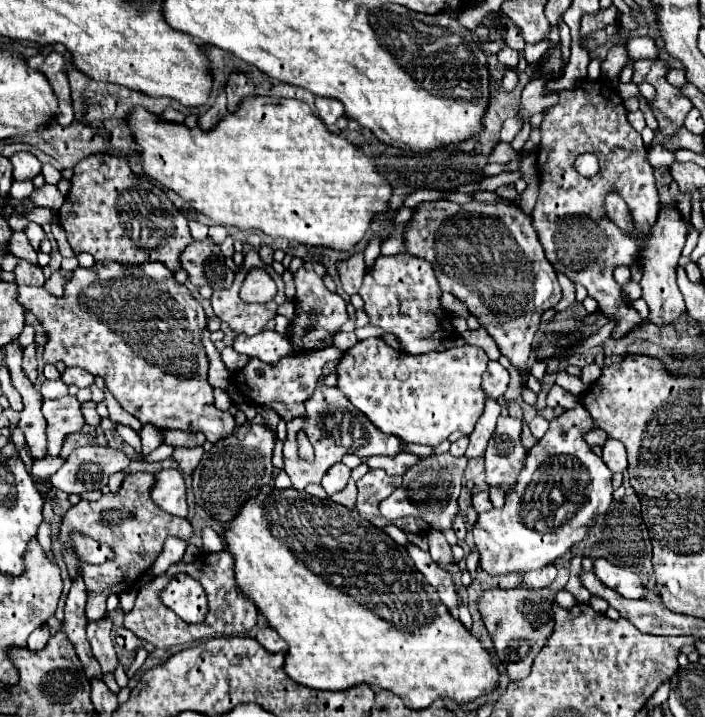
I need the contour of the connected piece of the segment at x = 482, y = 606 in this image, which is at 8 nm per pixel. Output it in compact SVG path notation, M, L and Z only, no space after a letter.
M491 587L479 597L477 605L483 617L483 623L495 643L497 655L509 671L509 677L511 679L527 677L531 671L533 659L545 647L545 641L553 631L553 625L555 625L555 619L551 615L553 603L539 597L527 597L525 587L515 587L515 589Z

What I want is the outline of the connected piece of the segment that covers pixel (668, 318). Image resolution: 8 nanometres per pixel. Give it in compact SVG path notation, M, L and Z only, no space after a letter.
M663 207L659 211L659 219L651 233L647 235L647 245L641 249L641 267L643 267L643 299L649 307L649 321L655 325L671 325L679 321L679 317L685 313L683 295L675 283L675 267L679 265L681 249L685 245L687 237L687 223L681 219L679 211L675 207Z

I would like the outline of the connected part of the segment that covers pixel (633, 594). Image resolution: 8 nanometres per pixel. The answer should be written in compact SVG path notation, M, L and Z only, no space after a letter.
M595 559L595 575L613 591L627 599L645 599L645 587L641 579L629 567L611 565L607 559Z

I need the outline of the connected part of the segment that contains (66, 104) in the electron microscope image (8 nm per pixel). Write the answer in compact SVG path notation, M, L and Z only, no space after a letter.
M53 51L45 57L45 63L41 65L41 71L45 73L45 77L49 79L57 99L59 99L59 107L61 107L61 115L55 117L55 121L59 125L71 125L73 121L73 105L71 105L71 89L69 89L69 81L67 81L67 73L65 73L65 59L61 53Z

